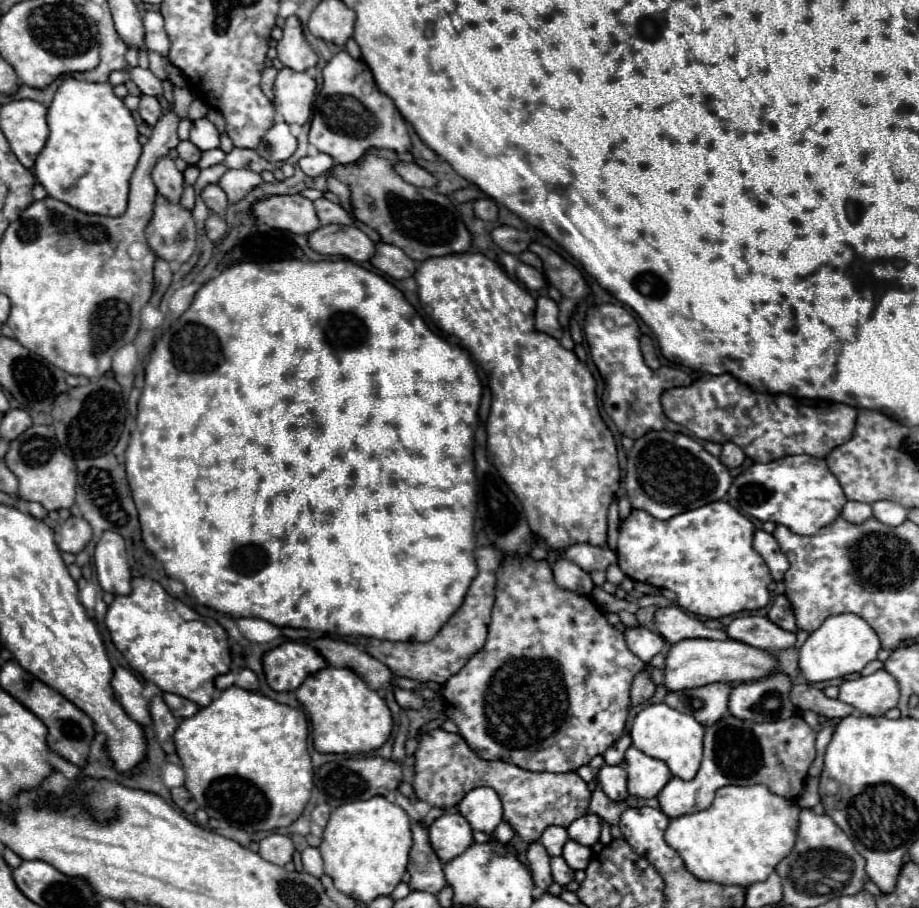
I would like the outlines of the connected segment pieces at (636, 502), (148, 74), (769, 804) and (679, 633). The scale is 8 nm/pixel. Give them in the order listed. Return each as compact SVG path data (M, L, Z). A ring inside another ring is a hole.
M648 431L634 441L628 453L626 491L634 509L644 509L656 519L670 519L688 509L720 501L730 489L732 477L722 461L710 455L696 439L672 431Z
M134 67L134 69L130 69L128 77L138 85L138 89L140 89L144 95L154 95L154 97L162 97L162 95L164 95L162 81L160 81L158 77L154 77L152 71L142 69L142 67Z
M726 785L716 791L716 799L708 809L670 819L670 825L666 829L666 843L678 851L678 855L684 859L686 869L696 879L714 881L722 885L748 887L752 883L766 881L768 875L774 871L774 867L786 855L790 855L796 843L798 813L800 813L800 807L796 801L778 797L770 793L764 785L750 785L750 787Z
M662 607L654 615L654 623L658 633L670 641L678 643L682 639L692 639L692 637L704 637L704 639L728 639L728 635L720 629L710 629L706 627L698 617L686 613L680 607Z

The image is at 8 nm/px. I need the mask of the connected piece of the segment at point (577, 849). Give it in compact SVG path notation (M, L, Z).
M568 841L564 845L564 851L562 851L562 857L566 859L566 863L572 867L572 869L586 869L590 859L592 859L592 849L590 847L584 847L576 841Z

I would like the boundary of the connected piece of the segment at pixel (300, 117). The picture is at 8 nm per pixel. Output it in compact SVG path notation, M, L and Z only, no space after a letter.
M284 67L278 71L274 93L274 107L286 123L304 125L310 119L316 97L316 81L308 73L298 73Z

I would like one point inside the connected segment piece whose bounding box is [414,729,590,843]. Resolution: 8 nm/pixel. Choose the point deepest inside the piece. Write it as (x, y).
(446, 768)

